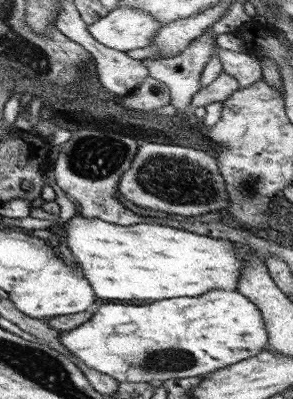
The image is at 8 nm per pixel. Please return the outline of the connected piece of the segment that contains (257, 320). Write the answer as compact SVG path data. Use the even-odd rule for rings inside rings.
M213 289L197 297L160 299L150 304L96 303L93 308L93 318L71 332L60 331L60 341L81 363L115 378L118 383L164 383L224 369L258 355L264 350L267 336L261 310L238 290Z

